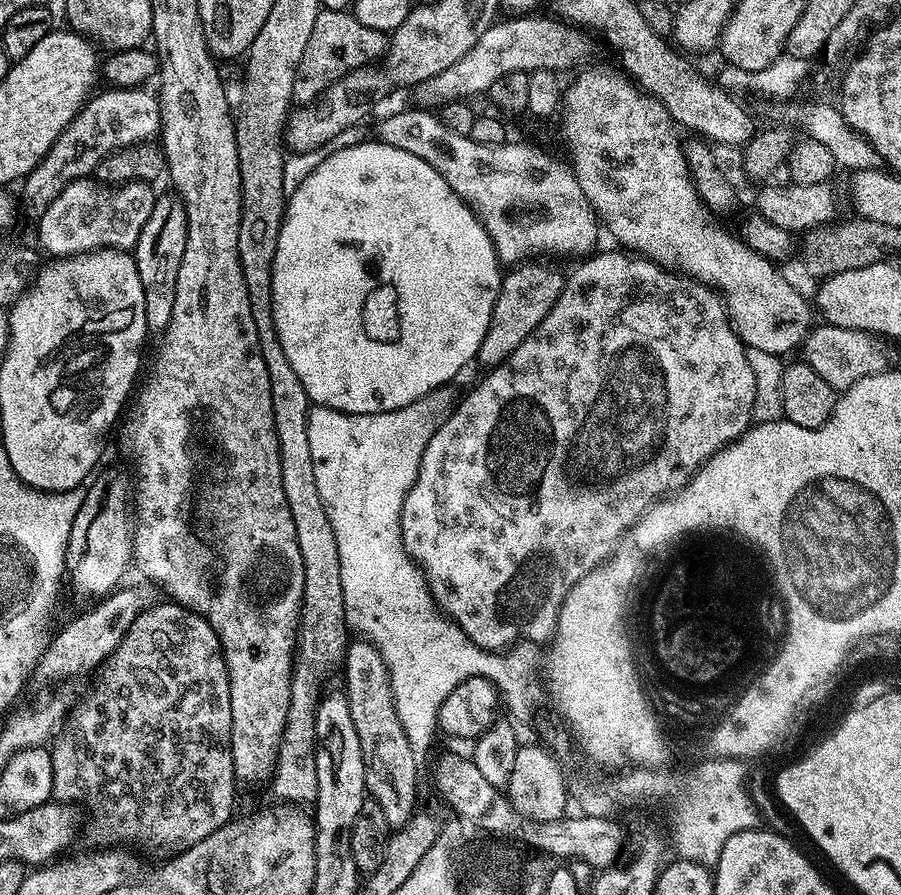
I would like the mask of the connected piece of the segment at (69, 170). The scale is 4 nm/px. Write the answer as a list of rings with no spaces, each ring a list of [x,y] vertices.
[[[141,86],[109,87],[108,92],[97,91],[70,122],[70,126],[62,130],[54,146],[50,146],[46,158],[42,158],[31,174],[24,177],[24,189],[18,195],[19,211],[32,218],[46,214],[50,202],[54,202],[54,198],[58,198],[58,194],[62,194],[62,190],[66,190],[66,186],[75,180],[91,177],[102,158],[120,148],[133,148],[136,144],[151,141],[151,136],[155,137],[160,131],[160,101],[155,91],[148,90]]]

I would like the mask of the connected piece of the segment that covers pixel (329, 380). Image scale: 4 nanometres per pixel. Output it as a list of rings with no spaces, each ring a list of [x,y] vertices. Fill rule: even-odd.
[[[352,144],[318,161],[287,197],[272,267],[274,326],[278,330],[278,342],[282,342],[282,350],[286,350],[286,358],[290,358],[290,366],[294,366],[294,374],[298,374],[302,386],[306,386],[306,394],[313,405],[346,414],[389,412],[410,406],[410,402],[430,394],[435,388],[451,385],[451,380],[471,360],[479,357],[482,338],[486,338],[494,314],[501,279],[502,261],[496,255],[484,223],[449,186],[446,178],[430,166],[430,162],[422,162],[422,158],[414,158],[414,154],[406,154],[406,150],[398,150],[389,144]]]

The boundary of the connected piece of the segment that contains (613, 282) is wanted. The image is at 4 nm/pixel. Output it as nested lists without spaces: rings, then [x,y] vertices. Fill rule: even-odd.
[[[627,250],[615,251],[600,252],[597,256],[589,255],[584,258],[589,258],[589,260],[582,261],[572,273],[569,271],[558,302],[554,302],[550,314],[546,314],[546,318],[542,318],[542,322],[538,322],[538,326],[532,331],[530,338],[526,338],[526,342],[522,342],[522,346],[518,346],[518,350],[514,350],[514,354],[510,354],[510,358],[506,358],[502,363],[495,365],[489,371],[492,373],[477,388],[472,389],[468,397],[460,405],[457,406],[456,404],[445,415],[444,421],[438,426],[438,430],[434,434],[434,438],[430,438],[430,442],[422,454],[422,462],[416,475],[416,481],[412,483],[412,488],[406,494],[404,505],[400,510],[400,541],[408,555],[408,559],[417,565],[420,572],[423,573],[424,579],[428,583],[428,589],[432,591],[432,599],[435,601],[436,607],[449,620],[453,620],[479,648],[508,650],[521,642],[531,642],[533,645],[540,646],[543,640],[545,642],[551,641],[556,631],[556,623],[560,617],[564,600],[568,596],[568,591],[579,582],[582,573],[584,573],[584,568],[592,568],[592,564],[596,564],[596,560],[600,560],[600,556],[604,556],[604,552],[608,552],[608,548],[612,548],[612,540],[616,540],[616,536],[620,536],[620,528],[624,528],[624,524],[632,524],[632,520],[643,518],[654,504],[687,487],[696,472],[703,467],[711,456],[715,455],[716,452],[721,452],[728,444],[735,442],[743,432],[748,431],[752,424],[754,370],[750,370],[748,348],[740,340],[740,336],[736,332],[721,293],[717,289],[704,284],[701,280],[693,279],[692,276],[681,274],[676,270],[669,270],[664,265],[649,260],[646,256],[633,254]]]

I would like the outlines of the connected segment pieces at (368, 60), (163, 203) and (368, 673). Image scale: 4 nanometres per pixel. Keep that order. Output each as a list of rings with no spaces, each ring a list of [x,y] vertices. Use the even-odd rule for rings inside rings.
[[[321,10],[314,22],[314,31],[306,42],[306,50],[302,50],[302,62],[298,62],[298,70],[294,74],[293,101],[300,106],[311,104],[346,74],[375,65],[387,53],[388,42],[389,37],[385,33],[362,26],[351,11]]]
[[[157,195],[154,210],[150,210],[150,218],[146,218],[146,226],[142,226],[134,249],[138,278],[142,278],[142,294],[146,298],[149,333],[163,333],[170,322],[170,314],[174,314],[174,290],[178,286],[178,266],[182,266],[182,254],[186,254],[187,233],[186,210],[180,197]]]
[[[353,639],[348,645],[348,653],[344,655],[342,673],[346,695],[350,702],[350,718],[354,718],[354,730],[358,730],[358,746],[362,746],[364,759],[364,786],[369,797],[376,799],[375,807],[383,813],[389,829],[395,830],[404,827],[408,820],[417,811],[416,808],[416,772],[418,765],[414,762],[414,750],[410,748],[410,738],[402,728],[398,716],[392,682],[386,662],[382,654],[367,639]]]

